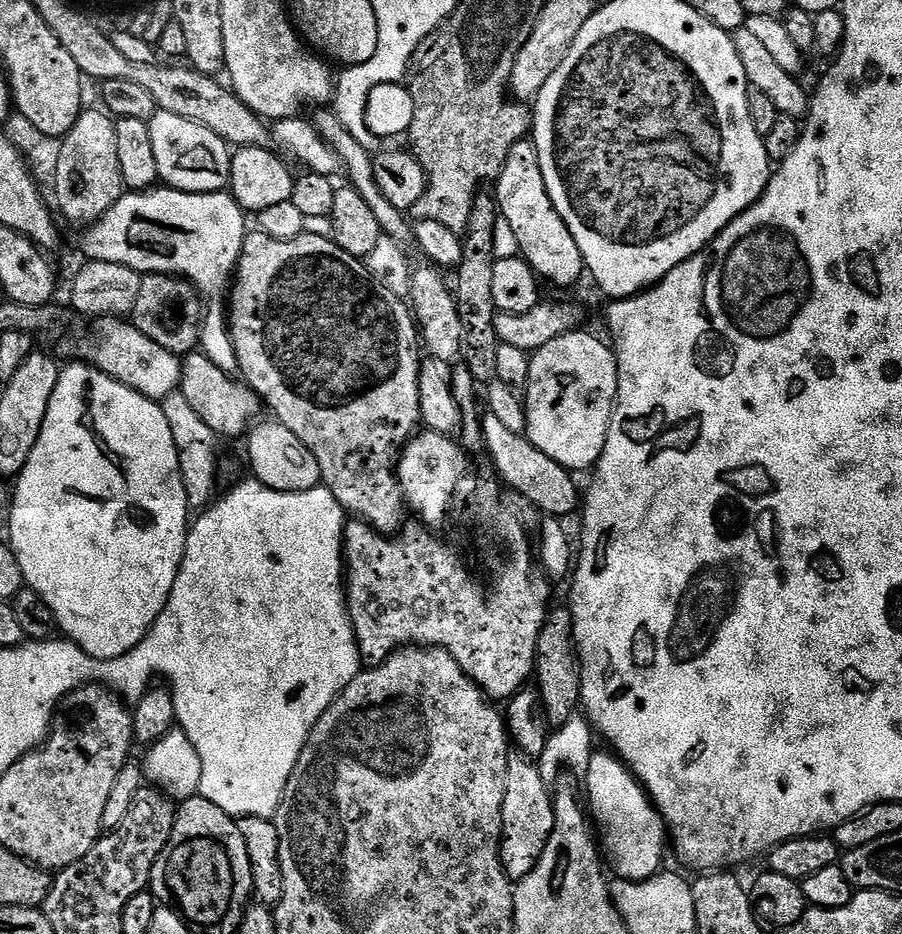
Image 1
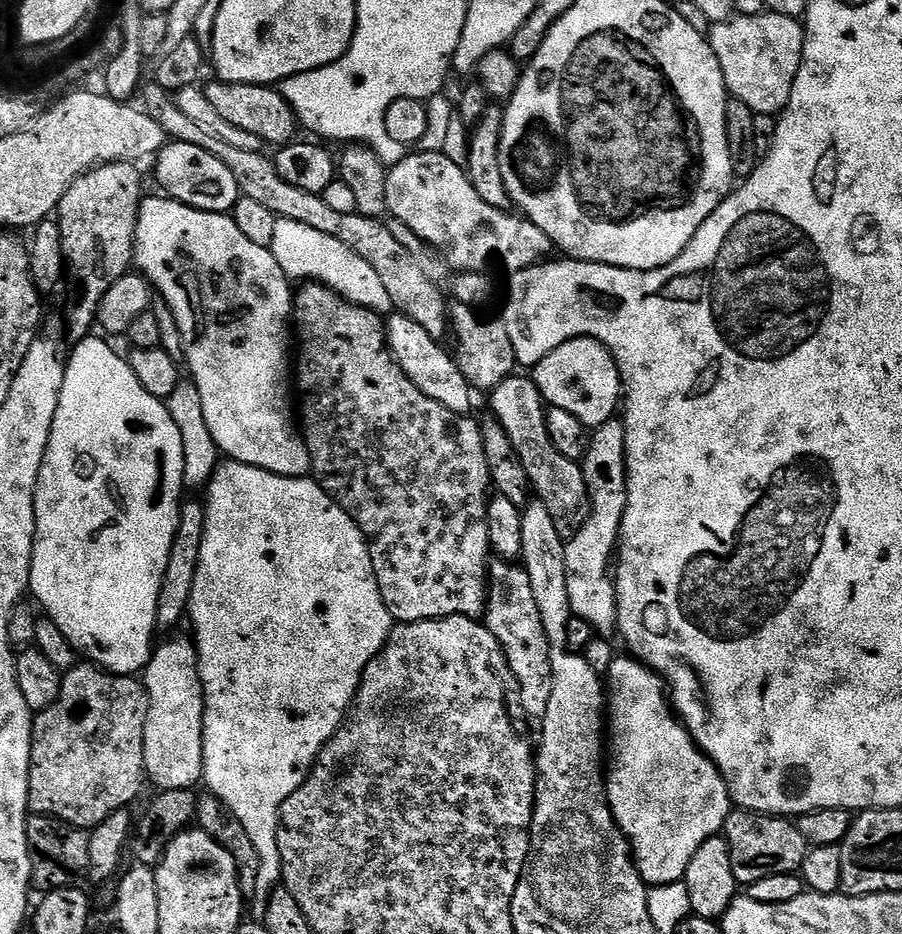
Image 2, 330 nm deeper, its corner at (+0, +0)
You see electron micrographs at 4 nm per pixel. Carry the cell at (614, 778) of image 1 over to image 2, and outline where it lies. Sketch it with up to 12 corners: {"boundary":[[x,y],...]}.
{"boundary":[[623,654],[606,674],[606,785],[645,884],[679,884],[734,805]]}

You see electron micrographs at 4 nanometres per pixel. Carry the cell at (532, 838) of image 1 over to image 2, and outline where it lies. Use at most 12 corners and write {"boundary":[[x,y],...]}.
{"boundary":[[489,563],[482,623],[543,722],[553,650],[527,568]]}

